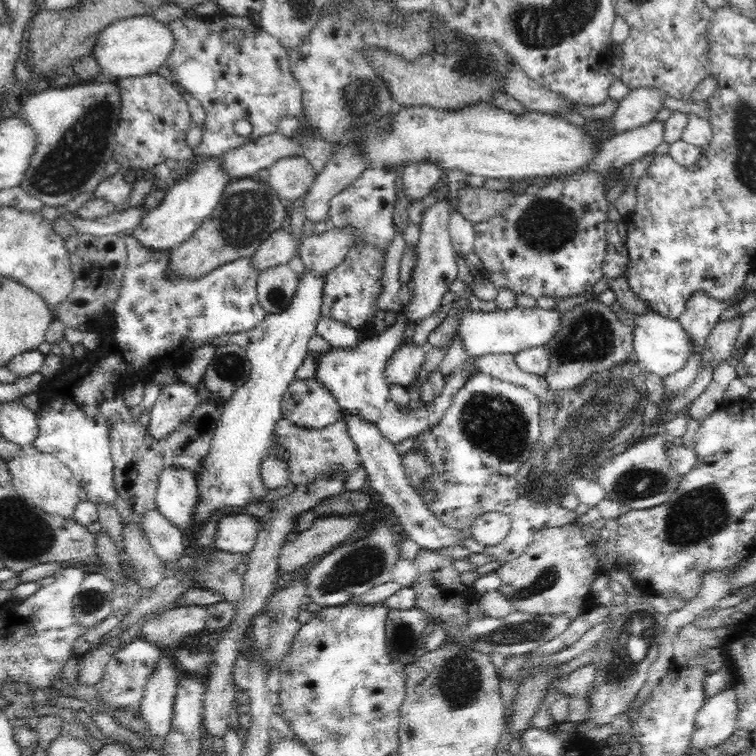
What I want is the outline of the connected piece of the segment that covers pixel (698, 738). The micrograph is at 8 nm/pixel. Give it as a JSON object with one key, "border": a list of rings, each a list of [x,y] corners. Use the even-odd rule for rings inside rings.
{"border":[[[733,688],[708,697],[695,718],[695,731],[690,744],[691,752],[724,745],[737,726],[738,705]]]}

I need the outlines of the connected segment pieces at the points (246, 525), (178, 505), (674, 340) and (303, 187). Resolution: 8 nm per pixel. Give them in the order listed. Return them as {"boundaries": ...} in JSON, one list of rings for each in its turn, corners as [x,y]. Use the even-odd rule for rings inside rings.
{"boundaries":[[[[244,513],[223,515],[216,528],[214,548],[236,555],[246,554],[254,548],[260,521],[258,517]]],[[[170,466],[160,472],[156,494],[157,511],[184,533],[192,526],[200,491],[196,475],[189,470]]],[[[652,310],[636,315],[632,327],[634,356],[647,372],[661,377],[670,376],[680,370],[692,354],[692,339],[688,337],[688,331],[682,327],[679,319],[670,319]]],[[[300,154],[279,159],[268,168],[266,185],[283,201],[304,197],[317,178],[310,162]]]]}

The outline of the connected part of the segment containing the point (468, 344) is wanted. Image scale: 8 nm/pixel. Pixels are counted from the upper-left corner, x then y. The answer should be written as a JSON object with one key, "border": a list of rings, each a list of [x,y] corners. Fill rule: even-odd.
{"border":[[[516,305],[507,311],[496,308],[490,312],[476,311],[469,307],[460,314],[460,324],[453,336],[461,338],[469,357],[489,354],[517,355],[522,350],[545,345],[560,328],[560,320],[562,313],[554,307],[546,310],[538,305],[530,308]]]}

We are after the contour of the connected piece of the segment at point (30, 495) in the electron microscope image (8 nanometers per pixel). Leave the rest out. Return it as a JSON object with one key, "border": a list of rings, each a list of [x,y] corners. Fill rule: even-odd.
{"border":[[[21,449],[12,460],[7,461],[11,472],[9,484],[26,500],[30,500],[38,509],[62,518],[74,519],[74,510],[78,506],[80,498],[80,485],[73,472],[52,454],[38,452],[37,450]]]}

